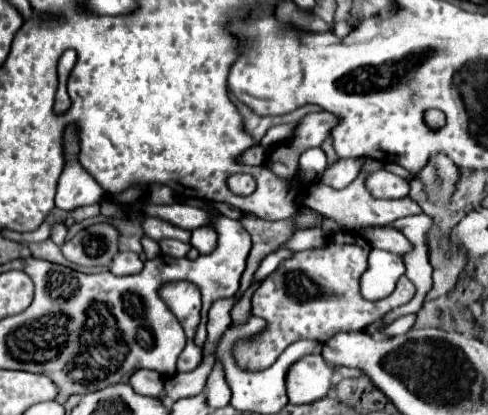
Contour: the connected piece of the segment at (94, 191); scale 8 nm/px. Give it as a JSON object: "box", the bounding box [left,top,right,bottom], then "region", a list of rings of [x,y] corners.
{"box":[55,123,105,211],"region":[[[75,123],[67,125],[63,135],[63,155],[65,155],[65,169],[59,177],[55,205],[63,211],[71,211],[83,205],[93,205],[103,199],[105,191],[77,161],[79,153],[79,127]]]}

